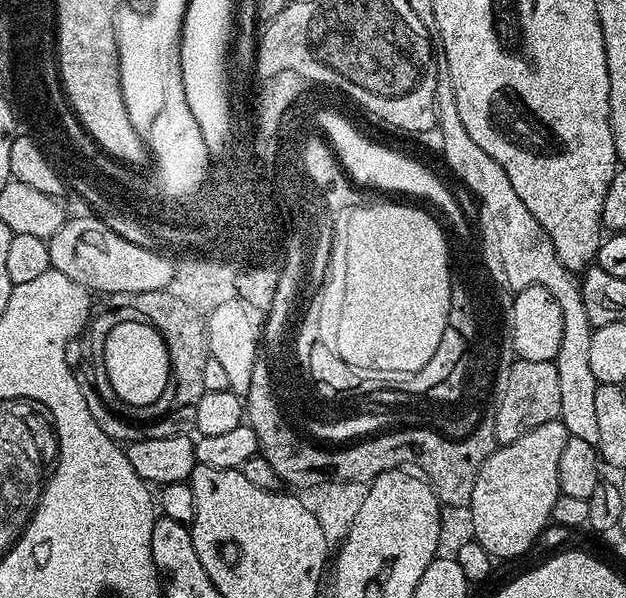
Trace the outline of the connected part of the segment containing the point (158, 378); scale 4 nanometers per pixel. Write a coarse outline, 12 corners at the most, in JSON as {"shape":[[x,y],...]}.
{"shape":[[150,322],[106,337],[119,401],[157,402],[170,384],[167,344]]}

